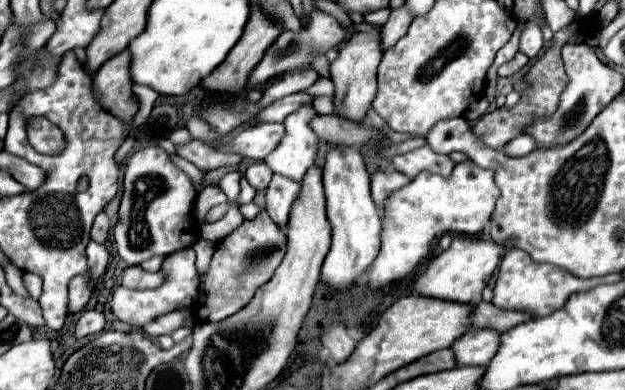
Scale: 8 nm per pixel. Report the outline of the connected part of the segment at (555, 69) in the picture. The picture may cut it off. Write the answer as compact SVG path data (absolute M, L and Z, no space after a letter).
M571 24L567 28L561 28L559 32L555 32L553 36L553 44L543 52L543 56L537 58L537 62L529 68L527 76L525 76L525 82L529 84L527 90L521 92L521 98L519 102L513 106L513 108L497 108L489 114L485 114L483 118L479 118L473 126L473 132L477 136L483 138L483 142L495 150L501 150L509 140L513 140L517 134L523 134L523 130L533 124L535 120L543 120L543 118L549 118L555 110L557 110L557 104L559 104L559 98L561 98L561 92L565 90L567 86L567 74L563 70L563 60L561 60L561 48L567 44L567 40L571 38L569 36L571 32Z

